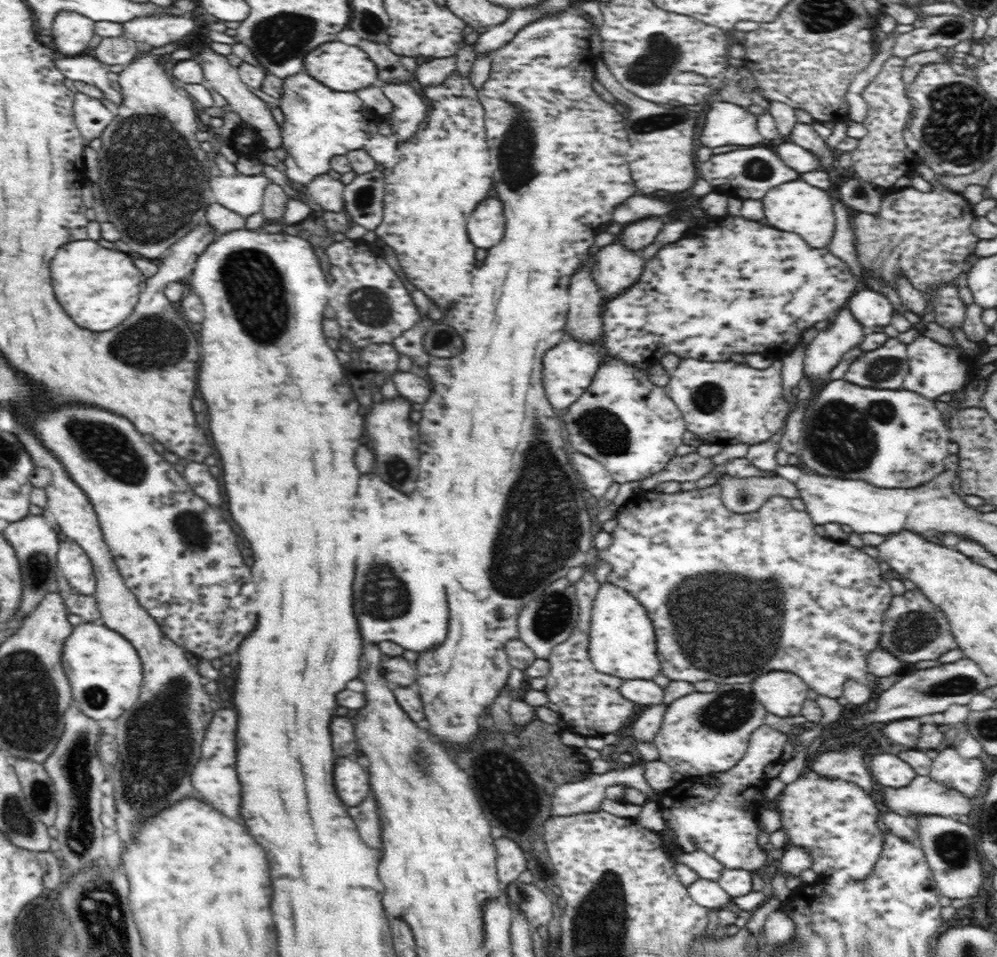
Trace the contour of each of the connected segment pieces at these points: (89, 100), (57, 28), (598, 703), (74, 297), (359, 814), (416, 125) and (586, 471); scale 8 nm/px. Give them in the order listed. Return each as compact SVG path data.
M82 92L75 94L73 110L77 128L84 139L84 146L93 138L100 137L114 116L99 98Z
M76 11L57 12L51 28L55 39L52 46L63 56L68 55L69 57L90 50L90 42L95 34L95 24L96 21Z
M584 574L576 585L576 596L580 604L580 620L572 634L562 643L561 647L554 648L547 658L550 663L548 676L545 676L545 694L549 701L558 705L562 721L566 722L568 730L584 736L596 737L596 734L610 734L618 732L626 722L630 722L630 716L634 714L634 705L626 697L620 694L619 688L623 679L598 672L588 656L590 614L600 590L600 584L594 579L594 574Z
M76 240L58 250L52 260L52 284L60 304L76 324L102 332L128 318L140 298L142 274L124 252L108 250L94 240Z
M368 796L364 802L360 802L356 807L348 808L350 816L354 820L362 840L369 848L381 850L381 818L376 816L376 800Z
M380 84L384 94L392 101L393 109L385 116L391 136L398 144L412 140L426 120L426 102L410 84Z
M574 452L570 456L570 460L572 460L572 466L578 470L580 478L584 480L590 494L596 496L596 498L602 498L615 481L604 467L604 463L594 460L582 452Z

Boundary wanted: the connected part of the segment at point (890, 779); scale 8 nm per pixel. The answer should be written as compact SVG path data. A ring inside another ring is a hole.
M894 754L872 756L868 768L878 784L894 788L907 787L912 782L912 778L917 775L910 764L902 762Z

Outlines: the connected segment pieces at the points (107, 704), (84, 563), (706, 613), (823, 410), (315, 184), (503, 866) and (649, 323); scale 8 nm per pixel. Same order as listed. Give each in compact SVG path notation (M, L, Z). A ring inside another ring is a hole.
M88 621L76 625L64 642L61 662L72 687L74 706L94 720L117 720L140 694L143 670L136 647L120 633L104 626L103 622Z
M70 540L61 541L58 548L58 568L60 574L74 586L80 594L94 595L96 575L93 574L92 561L84 548Z
M713 483L704 488L696 487L692 490L680 490L675 493L662 493L655 490L634 492L626 502L620 506L615 516L616 526L611 532L611 543L605 549L593 551L596 562L605 562L610 566L607 582L623 588L631 593L640 606L652 616L658 656L662 664L662 674L670 680L688 681L691 683L711 680L717 683L740 684L751 683L768 670L794 672L810 688L814 688L820 695L838 698L843 694L844 683L848 679L864 680L866 658L870 652L876 650L876 638L882 630L883 616L890 606L893 594L888 582L880 578L880 568L877 561L862 552L860 547L852 544L838 544L836 540L824 540L818 536L812 524L812 517L806 511L798 511L792 507L792 500L786 496L774 495L764 501L758 510L738 514L728 510L722 499L720 483Z
M832 379L822 388L822 392L814 398L812 406L806 408L804 412L804 428L802 429L802 438L808 438L808 442L802 446L798 456L800 457L800 463L810 471L818 473L821 476L836 476L836 478L842 478L842 480L865 480L872 484L872 486L882 488L914 488L918 485L927 483L935 476L945 472L944 458L950 454L948 450L950 448L951 430L944 414L938 410L934 401L926 399L924 396L911 392L905 389L900 390L888 390L886 388L864 388L859 384L847 381L846 379Z
M324 173L315 176L315 178L312 179L312 182L308 183L304 187L304 193L314 202L320 204L325 213L330 210L334 210L334 212L340 212L345 211L344 188L345 185L341 180L335 180L329 173Z
M502 837L495 840L497 876L505 887L518 881L518 877L527 871L525 850L514 838Z
M742 215L716 218L716 230L710 224L706 228L700 228L700 234L696 234L696 232L698 232L696 228L690 230L688 238L680 238L674 244L665 244L654 256L646 259L638 280L623 294L616 295L615 298L601 299L601 312L603 312L601 320L604 324L604 342L602 344L586 344L581 343L581 340L566 337L558 346L548 350L548 356L544 360L544 390L546 390L550 404L556 410L564 410L568 404L574 404L580 399L585 390L592 385L592 378L596 376L597 370L601 368L602 361L606 357L616 358L616 361L624 361L624 365L630 365L632 369L644 371L661 363L662 358L668 354L674 354L681 360L693 359L711 361L712 363L729 362L732 355L735 354L760 354L772 361L780 361L794 346L802 342L805 330L815 327L820 320L834 317L842 308L846 307L849 298L862 287L848 264L832 254L828 247L810 247L796 233L781 231L772 225L762 225L760 222L744 220Z

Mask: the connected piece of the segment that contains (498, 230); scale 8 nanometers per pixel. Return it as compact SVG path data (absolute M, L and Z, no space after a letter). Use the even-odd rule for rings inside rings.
M491 193L480 202L468 220L470 240L480 248L490 248L503 239L505 230L504 203Z

